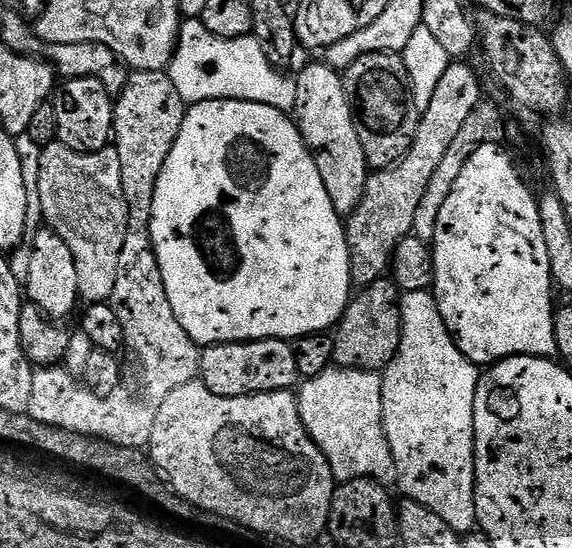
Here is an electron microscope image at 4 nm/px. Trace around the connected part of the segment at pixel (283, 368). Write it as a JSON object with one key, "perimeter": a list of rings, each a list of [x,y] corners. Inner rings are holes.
{"perimeter":[[[271,337],[265,341],[235,341],[207,346],[200,354],[199,380],[210,387],[214,395],[249,397],[259,393],[291,390],[301,380],[301,376],[298,362],[294,360],[293,346],[287,340]]]}

